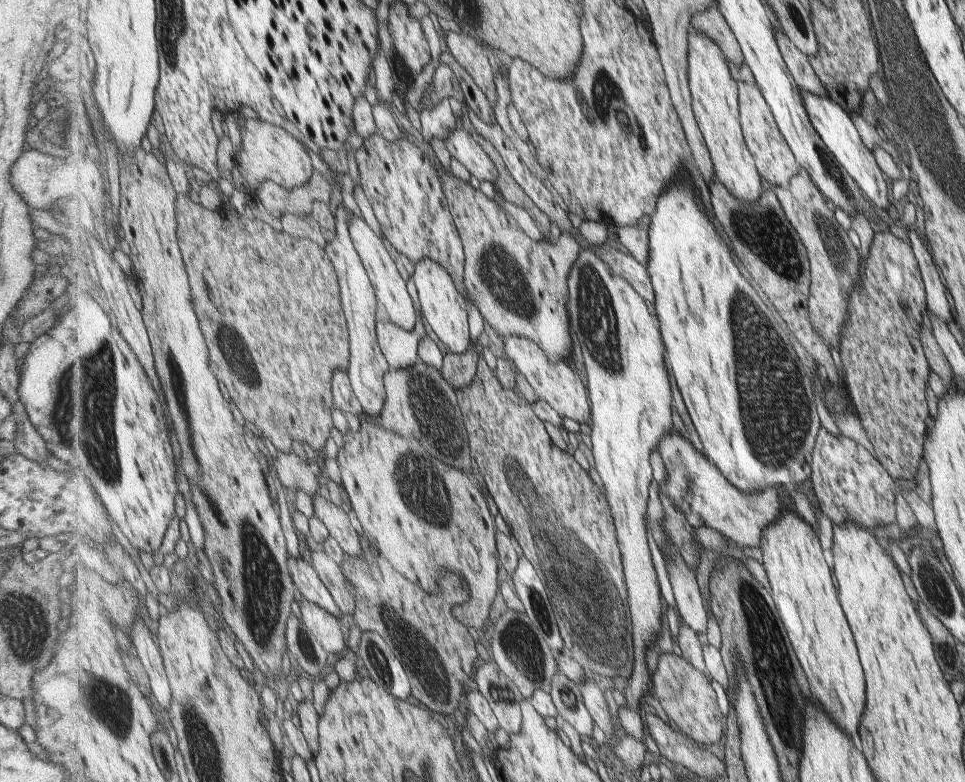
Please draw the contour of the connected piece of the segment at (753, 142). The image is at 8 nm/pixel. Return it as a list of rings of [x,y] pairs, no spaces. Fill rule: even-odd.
[[[738,82],[737,90],[740,129],[760,178],[767,186],[786,187],[790,178],[800,169],[798,162],[781,136],[771,111],[756,85]]]

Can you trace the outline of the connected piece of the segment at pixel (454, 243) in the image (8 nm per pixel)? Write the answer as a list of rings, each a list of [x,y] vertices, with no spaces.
[[[377,133],[363,142],[356,152],[356,161],[360,184],[373,204],[384,235],[389,237],[393,246],[411,260],[419,262],[429,258],[441,263],[453,277],[459,292],[469,299],[463,278],[467,262],[463,240],[459,238],[458,226],[453,224],[449,214],[450,206],[445,199],[441,180],[435,180],[437,170],[425,152],[409,140],[391,142]]]

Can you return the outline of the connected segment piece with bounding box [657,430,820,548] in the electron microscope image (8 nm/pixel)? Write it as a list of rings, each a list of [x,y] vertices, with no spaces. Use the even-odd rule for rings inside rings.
[[[675,430],[661,439],[657,450],[668,475],[661,488],[696,530],[709,527],[722,532],[739,547],[759,547],[762,529],[777,520],[782,511],[783,499],[791,499],[798,515],[814,528],[820,510],[811,509],[808,498],[797,492],[795,487],[786,488],[787,497],[780,497],[778,488],[775,487],[764,488],[754,494],[745,494],[726,479],[715,462],[696,449],[689,436],[681,435]]]

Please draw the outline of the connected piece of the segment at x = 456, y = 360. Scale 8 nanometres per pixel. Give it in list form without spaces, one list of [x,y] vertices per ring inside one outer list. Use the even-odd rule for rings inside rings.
[[[471,348],[463,354],[449,352],[445,355],[443,376],[454,386],[456,392],[467,388],[474,383],[478,373],[478,362],[480,361],[477,352]]]

